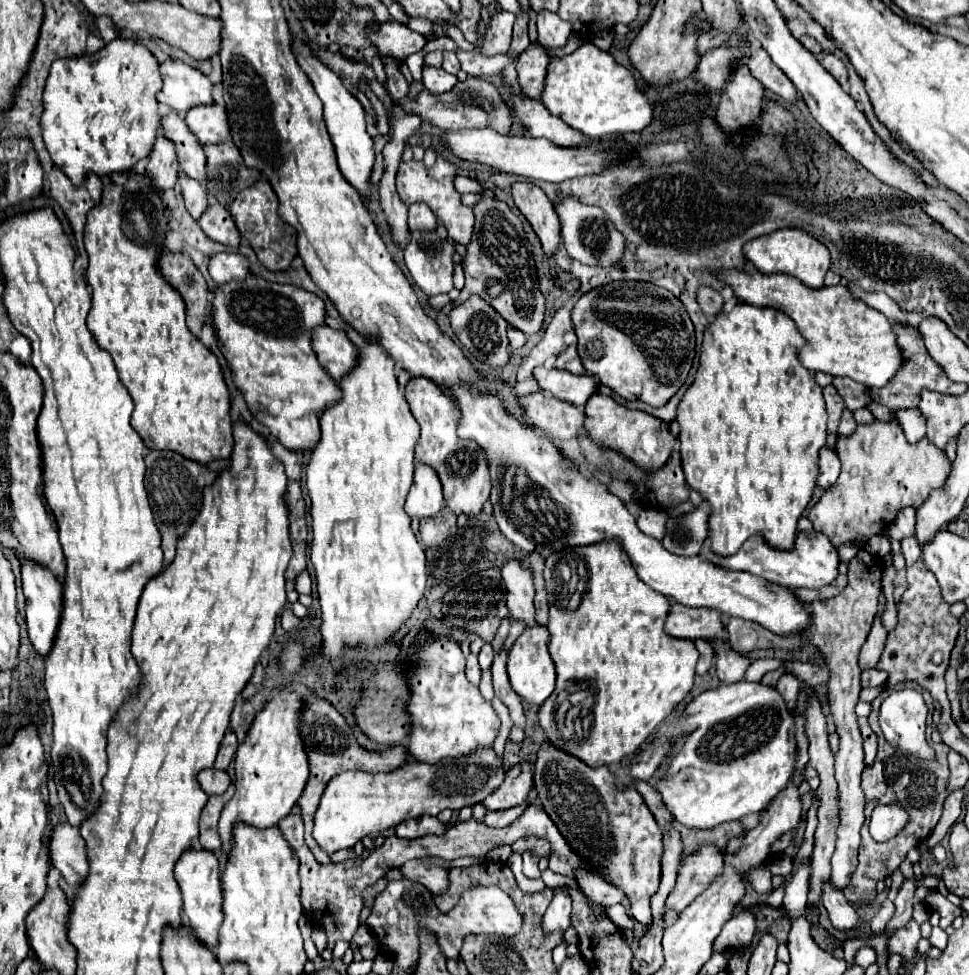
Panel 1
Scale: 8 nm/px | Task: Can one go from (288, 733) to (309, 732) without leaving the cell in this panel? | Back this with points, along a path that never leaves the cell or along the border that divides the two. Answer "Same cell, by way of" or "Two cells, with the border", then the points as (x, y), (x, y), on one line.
Two cells, with the border (297, 805), (298, 798), (302, 795), (310, 775), (308, 755), (299, 733), (299, 719), (303, 708), (303, 696)

